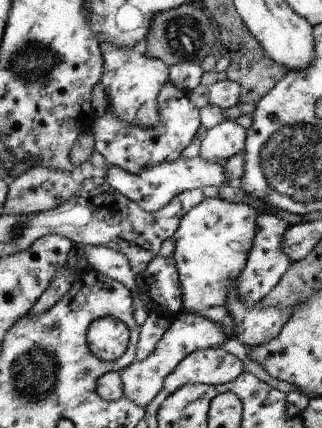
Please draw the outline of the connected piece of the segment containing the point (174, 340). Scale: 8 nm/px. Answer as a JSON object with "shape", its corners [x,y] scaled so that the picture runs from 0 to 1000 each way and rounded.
{"shape":[[[565,724],[559,734],[534,741],[534,762],[516,771],[497,799],[484,804],[481,820],[444,843],[416,843],[404,855],[373,864],[379,902],[385,902],[382,937],[422,942],[422,949],[450,956],[503,911],[516,879],[540,869],[553,848],[609,818],[652,811],[686,811],[708,785],[696,780],[689,762],[634,743],[624,734],[596,734],[596,727]]]}

